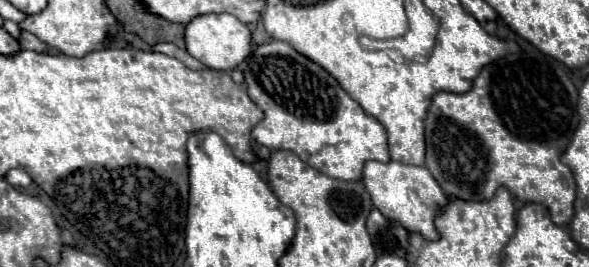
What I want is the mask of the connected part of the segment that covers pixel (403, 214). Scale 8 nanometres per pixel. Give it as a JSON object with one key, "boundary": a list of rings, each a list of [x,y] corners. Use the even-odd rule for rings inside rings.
{"boundary":[[[369,160],[363,166],[363,184],[369,190],[371,202],[385,218],[399,222],[409,232],[421,232],[427,240],[437,240],[437,232],[433,226],[433,220],[437,216],[437,208],[447,202],[447,196],[435,182],[435,178],[429,174],[425,166],[413,166],[403,162],[375,162]]]}

